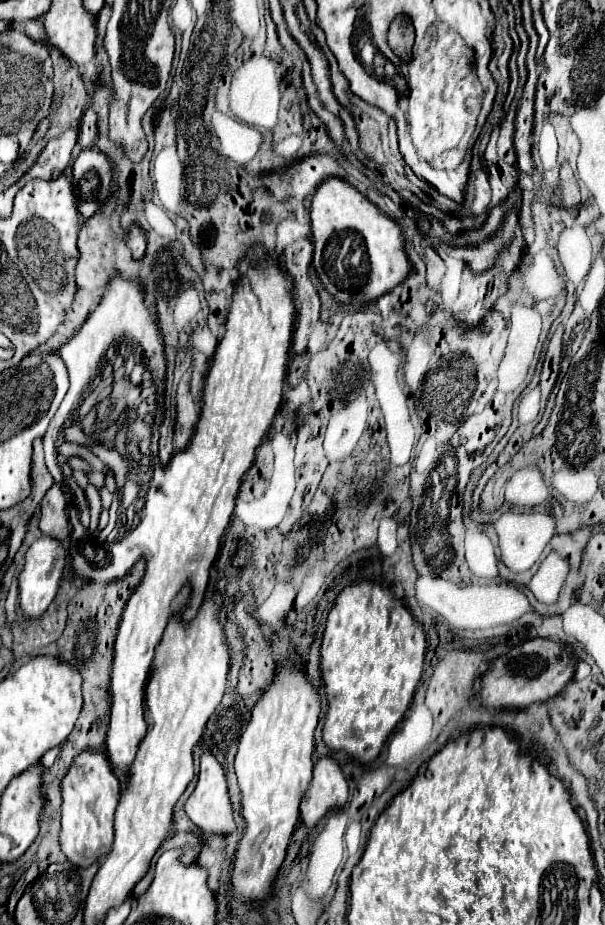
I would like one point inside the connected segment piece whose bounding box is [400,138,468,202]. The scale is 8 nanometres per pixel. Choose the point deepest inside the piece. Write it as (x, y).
(450, 183)

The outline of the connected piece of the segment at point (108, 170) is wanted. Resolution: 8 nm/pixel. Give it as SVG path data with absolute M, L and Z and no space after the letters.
M98 148L82 150L72 164L74 196L78 200L78 212L88 218L104 206L110 198L114 164Z

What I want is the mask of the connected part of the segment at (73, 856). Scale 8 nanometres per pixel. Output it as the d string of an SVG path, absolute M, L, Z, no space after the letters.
M84 750L78 754L62 778L62 830L60 846L74 866L90 866L104 858L112 848L114 838L114 810L120 800L120 782L110 770L104 752Z

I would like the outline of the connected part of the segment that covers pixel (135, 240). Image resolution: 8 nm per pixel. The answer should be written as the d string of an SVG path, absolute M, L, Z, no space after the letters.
M136 232L136 234L130 234L128 236L128 246L132 250L132 256L134 260L140 260L146 252L146 234L144 232Z

